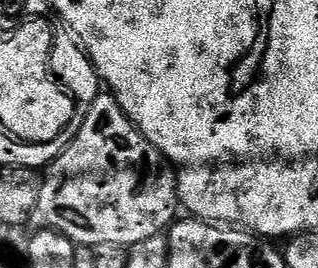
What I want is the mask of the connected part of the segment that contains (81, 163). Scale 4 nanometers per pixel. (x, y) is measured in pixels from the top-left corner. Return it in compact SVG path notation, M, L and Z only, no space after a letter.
M99 91L98 97L92 101L85 109L86 117L77 125L78 133L73 133L70 144L65 150L59 154L56 159L49 164L42 176L42 189L40 190L40 202L36 206L36 210L30 215L30 224L38 230L49 230L51 232L59 232L68 237L76 246L87 244L87 249L92 250L100 242L112 242L113 244L121 244L129 246L136 242L144 242L144 238L152 238L153 236L161 236L174 223L180 212L180 201L178 198L178 182L176 172L173 167L166 161L160 152L156 150L156 146L152 146L142 137L142 131L139 130L126 111L120 106L117 96L109 91Z

